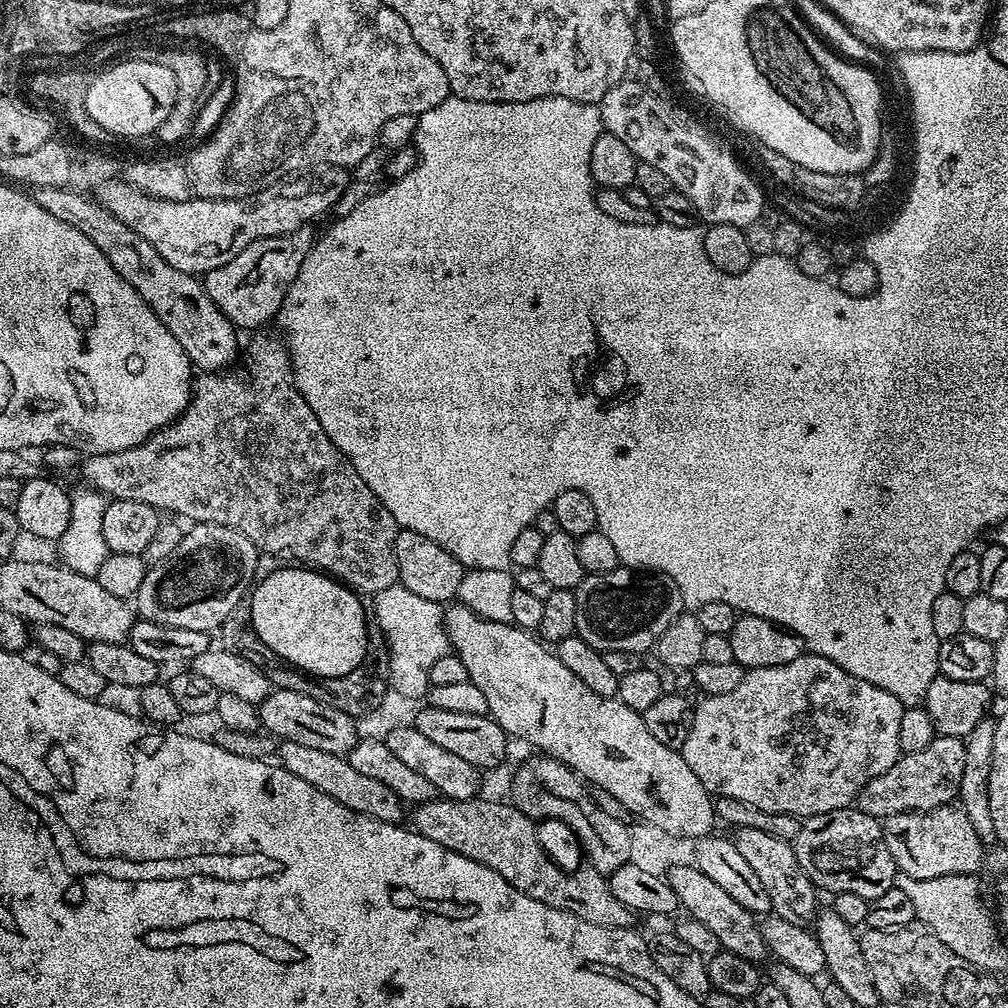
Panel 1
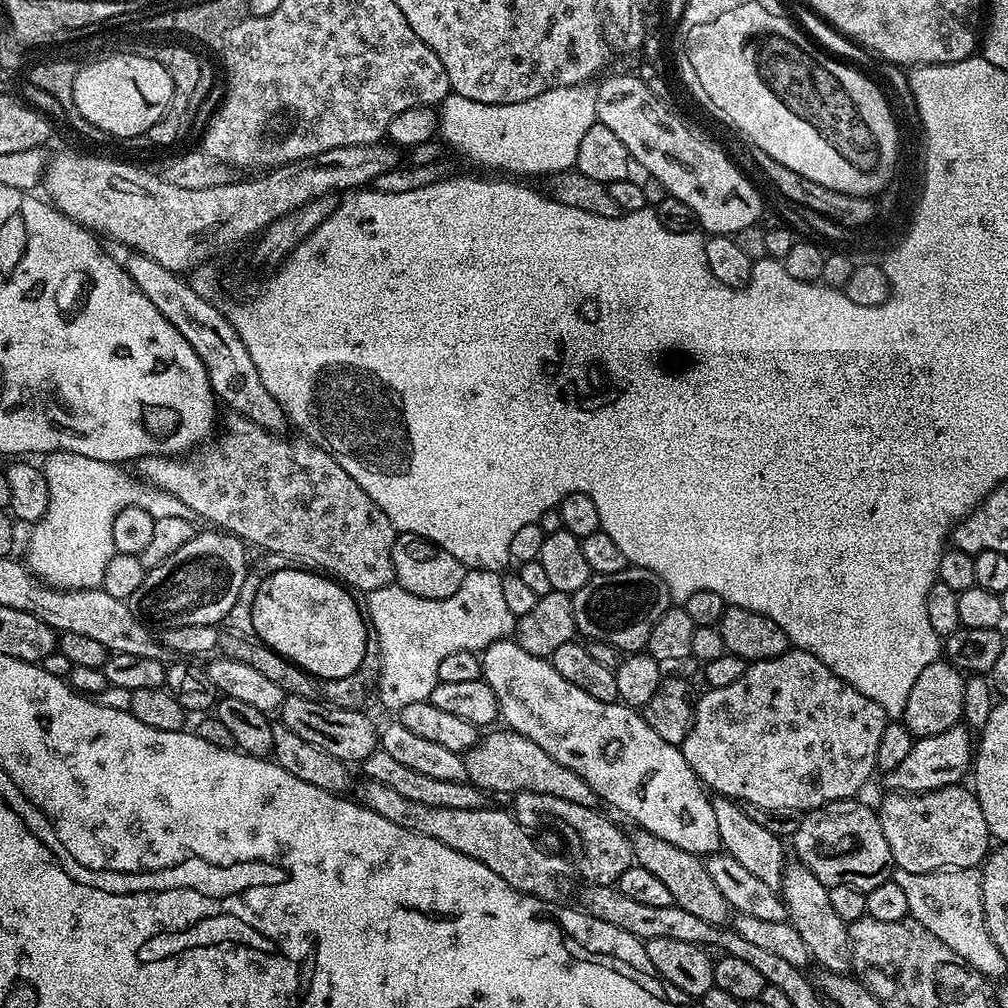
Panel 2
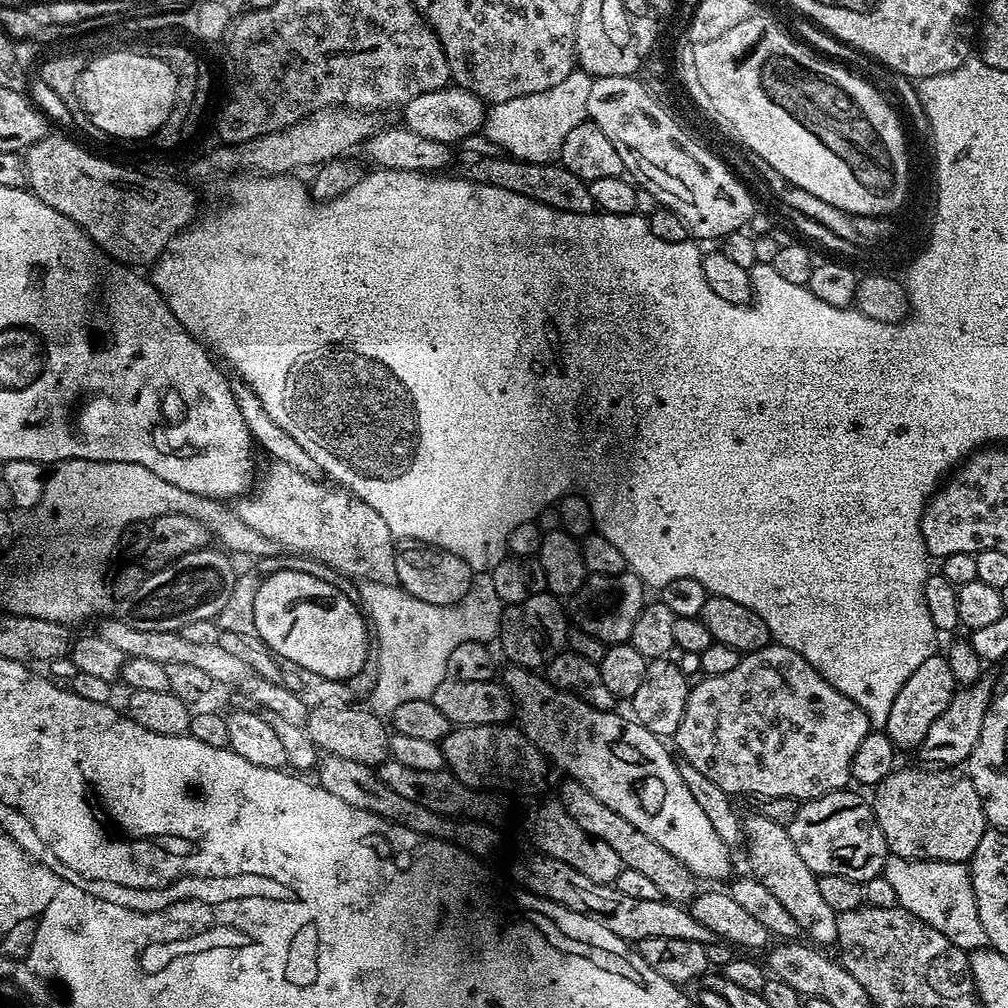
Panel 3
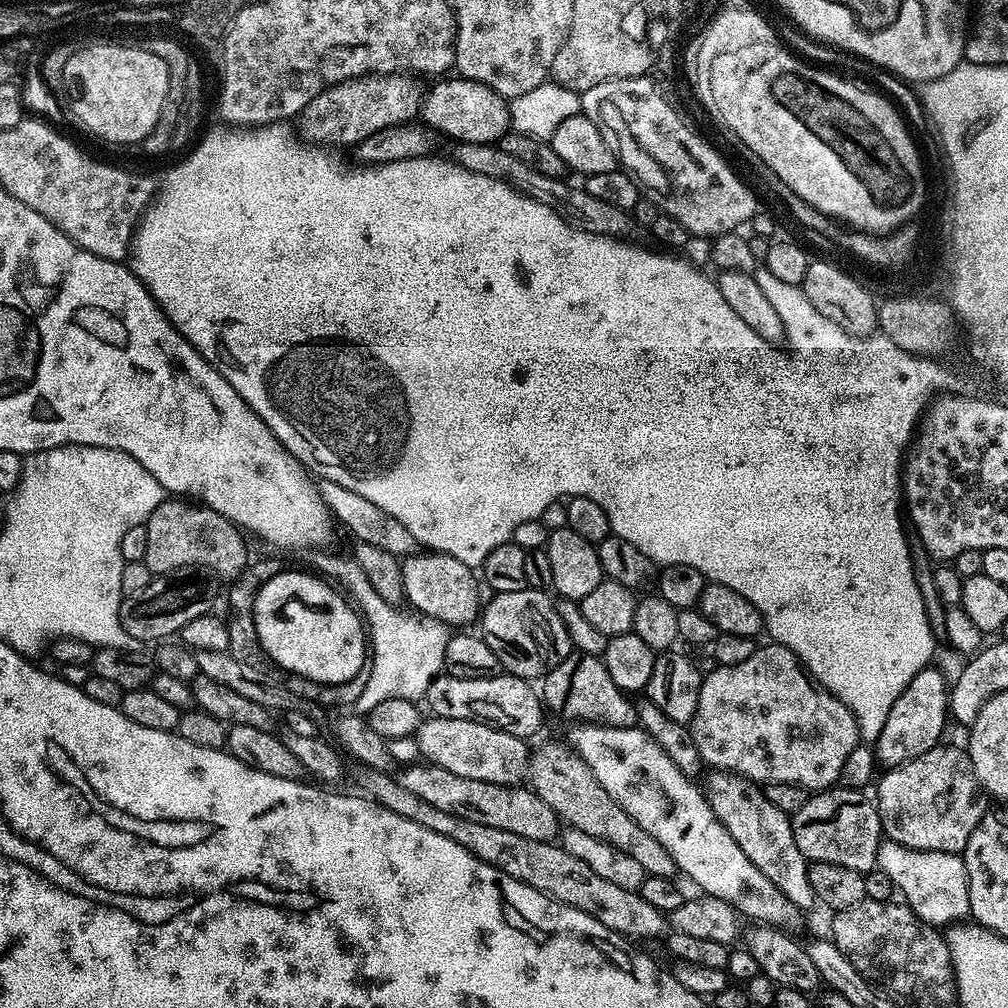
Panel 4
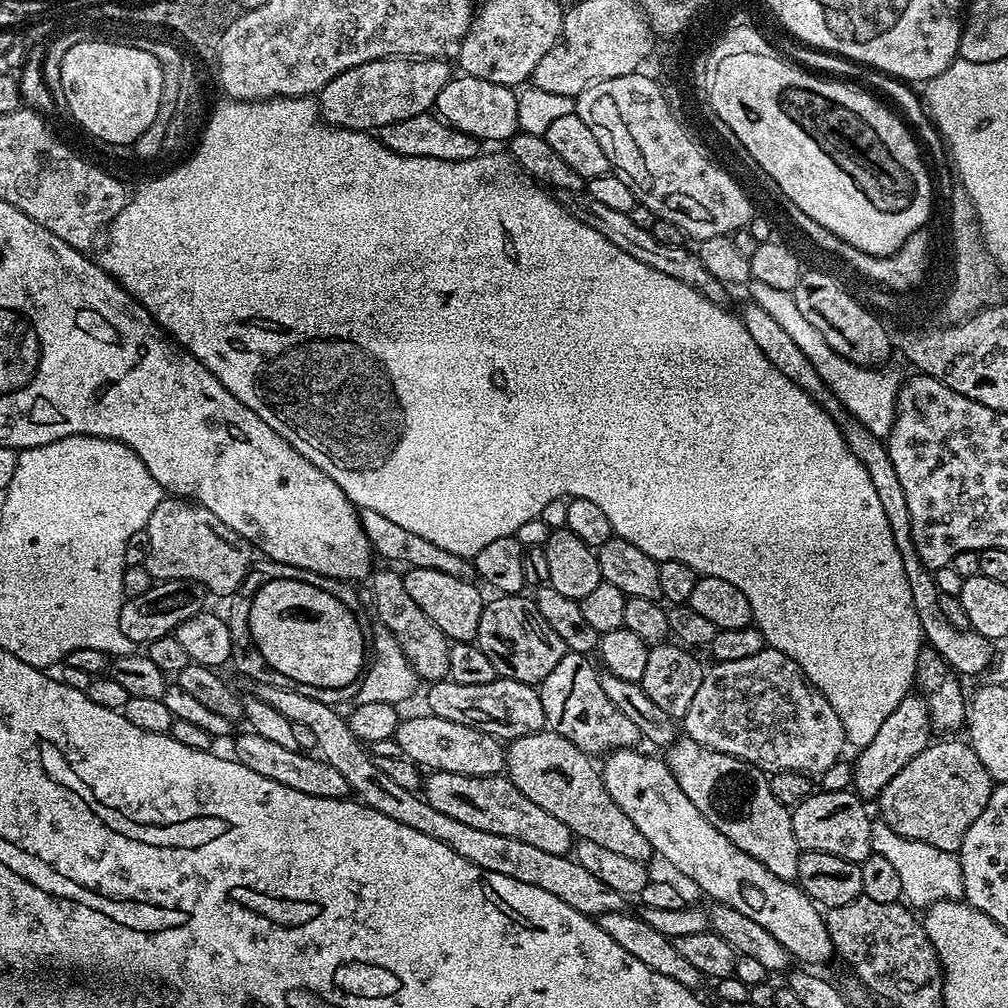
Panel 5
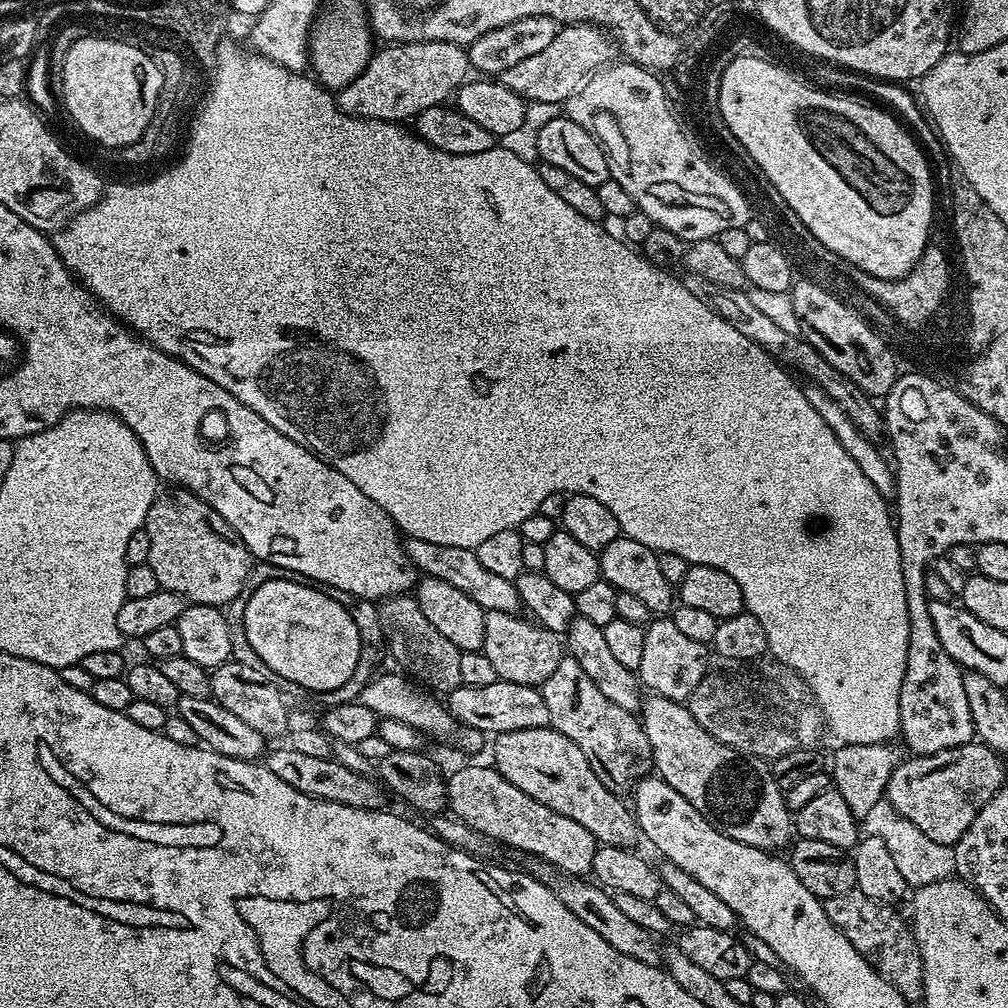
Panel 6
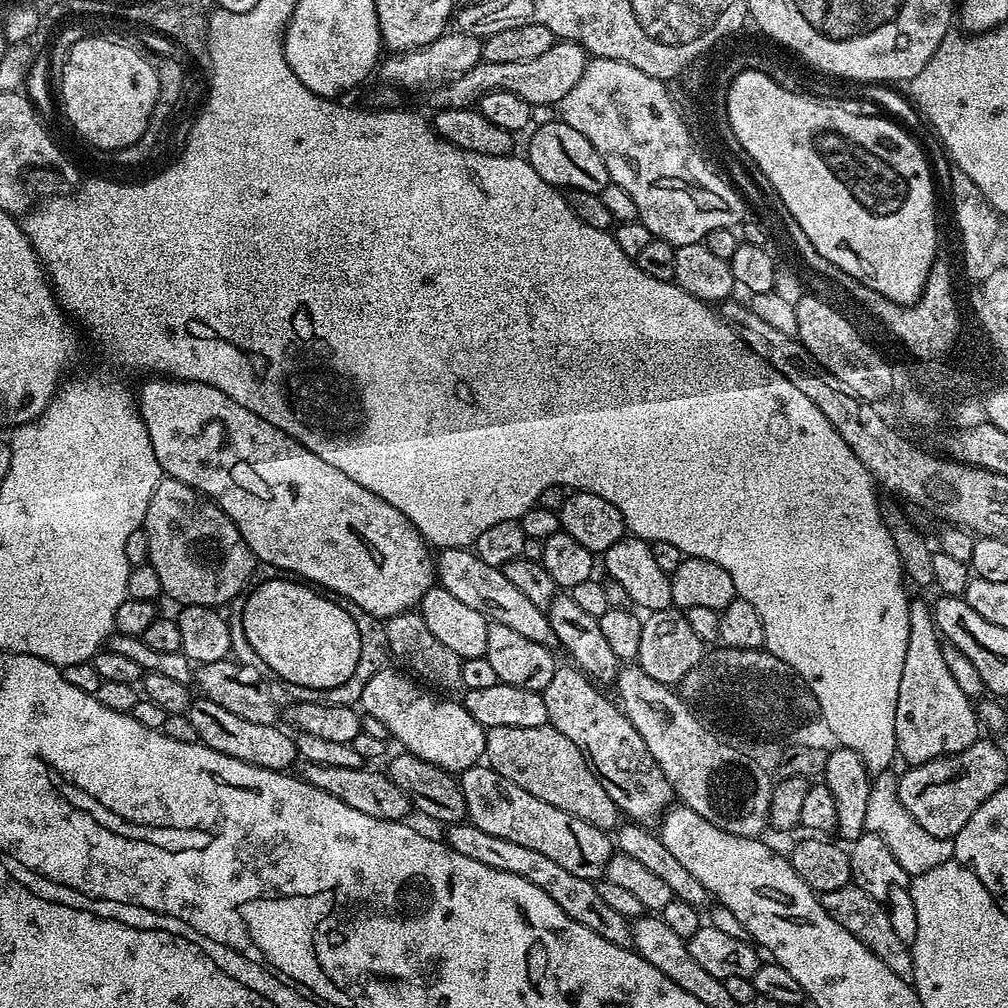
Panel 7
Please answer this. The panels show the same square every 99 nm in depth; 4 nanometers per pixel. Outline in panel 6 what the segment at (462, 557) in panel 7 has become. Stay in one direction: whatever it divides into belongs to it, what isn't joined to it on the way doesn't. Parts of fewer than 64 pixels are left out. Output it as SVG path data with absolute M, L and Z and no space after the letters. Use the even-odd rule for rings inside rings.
M409 539L406 544L408 559L412 561L412 567L417 573L430 578L442 578L442 582L450 582L450 586L458 586L466 598L472 598L485 610L493 612L519 613L522 605L518 598L518 590L515 583L491 570L486 570L482 562L478 562L475 551L462 546L442 546L438 542L426 542L425 540Z

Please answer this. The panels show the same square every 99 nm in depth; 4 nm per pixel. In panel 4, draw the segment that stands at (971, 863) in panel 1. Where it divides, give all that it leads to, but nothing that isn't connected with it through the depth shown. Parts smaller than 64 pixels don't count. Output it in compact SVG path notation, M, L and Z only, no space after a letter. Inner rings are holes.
M937 746L905 764L887 769L875 785L874 803L880 814L883 835L916 851L963 853L974 826L982 822L986 796L972 769L967 751Z

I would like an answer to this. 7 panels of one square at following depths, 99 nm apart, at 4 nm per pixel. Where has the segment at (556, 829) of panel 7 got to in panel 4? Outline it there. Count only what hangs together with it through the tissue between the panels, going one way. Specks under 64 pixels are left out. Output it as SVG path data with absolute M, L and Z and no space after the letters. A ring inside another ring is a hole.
M417 762L401 772L404 773L399 773L398 779L406 790L445 814L466 818L466 822L482 822L482 826L494 826L494 830L510 830L510 834L519 834L522 838L551 841L555 835L558 826L556 811L546 806L531 787L458 778L458 774L450 774L450 770L442 770L427 762Z

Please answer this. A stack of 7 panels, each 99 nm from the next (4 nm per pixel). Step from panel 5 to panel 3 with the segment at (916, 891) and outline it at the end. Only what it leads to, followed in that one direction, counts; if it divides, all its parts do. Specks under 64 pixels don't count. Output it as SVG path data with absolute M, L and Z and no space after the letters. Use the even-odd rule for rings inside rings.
M889 855L882 874L894 889L897 905L938 930L938 934L950 938L954 946L971 954L987 945L986 930L982 930L982 922L978 919L978 902L974 898L972 873L967 863L908 861Z

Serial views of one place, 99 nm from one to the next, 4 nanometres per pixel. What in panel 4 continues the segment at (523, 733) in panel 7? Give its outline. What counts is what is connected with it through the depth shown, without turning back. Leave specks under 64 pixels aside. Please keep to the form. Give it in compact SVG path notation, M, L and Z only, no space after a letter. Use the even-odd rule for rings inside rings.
M548 744L537 752L535 749L534 771L530 776L532 791L538 793L546 806L556 811L557 817L567 827L582 830L582 834L590 834L590 838L598 838L630 854L647 875L675 877L678 869L666 846L662 846L658 838L646 834L646 830L642 830L642 826L638 826L638 822L634 822L634 818L630 818L630 814L626 814L626 810L622 810L606 790L602 790L598 778L594 778L590 766L582 762L579 754L561 744Z

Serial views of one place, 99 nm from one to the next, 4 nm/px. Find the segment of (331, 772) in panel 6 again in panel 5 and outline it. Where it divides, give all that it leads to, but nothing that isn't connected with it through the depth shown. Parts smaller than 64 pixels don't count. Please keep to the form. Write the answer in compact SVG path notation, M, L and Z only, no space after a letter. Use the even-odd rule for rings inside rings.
M245 730L236 740L234 759L242 766L250 766L254 774L262 774L262 778L270 778L274 782L282 782L282 786L290 786L290 790L298 790L298 794L310 794L318 798L345 799L350 789L346 778L334 770L319 755L309 754L304 750L286 750L286 746L278 746L278 742L270 742L270 738L262 738L262 734Z

